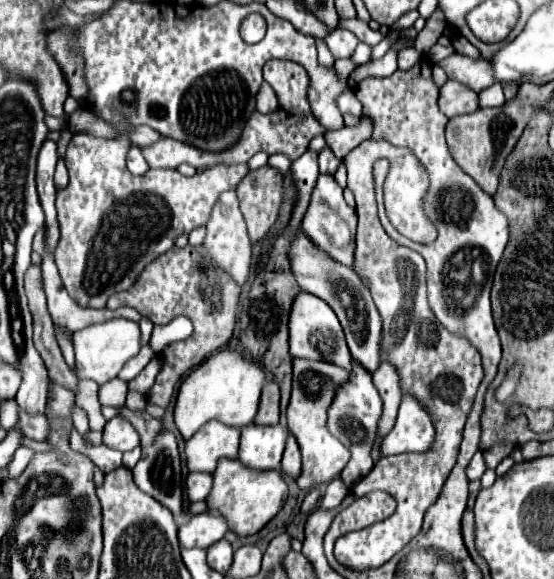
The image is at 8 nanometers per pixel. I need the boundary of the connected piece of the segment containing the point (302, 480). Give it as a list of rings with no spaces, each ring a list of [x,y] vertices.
[[[292,359],[292,397],[288,403],[288,429],[298,439],[302,451],[302,475],[296,479],[300,489],[312,489],[318,483],[328,483],[340,475],[350,459],[350,449],[344,447],[326,429],[326,413],[336,389],[348,381],[350,373],[338,365],[314,359]]]

